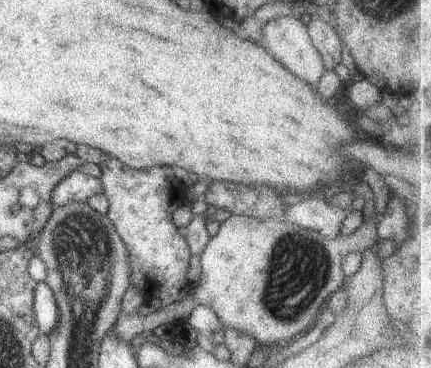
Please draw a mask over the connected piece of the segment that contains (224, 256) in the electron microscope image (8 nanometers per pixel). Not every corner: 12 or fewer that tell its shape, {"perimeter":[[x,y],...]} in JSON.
{"perimeter":[[231,216],[195,304],[257,346],[305,334],[379,217],[330,239]]}

